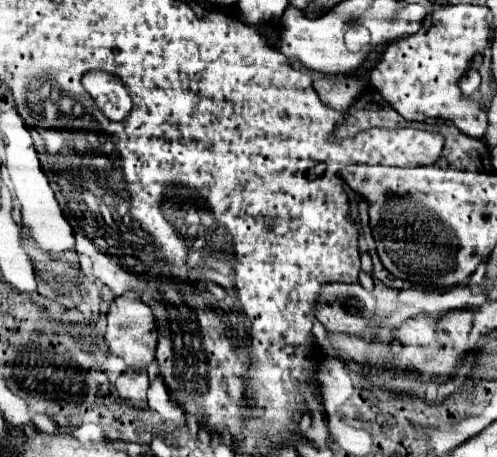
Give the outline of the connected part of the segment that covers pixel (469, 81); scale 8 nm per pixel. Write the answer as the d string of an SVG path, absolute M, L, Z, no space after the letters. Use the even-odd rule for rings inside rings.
M469 70L469 72L461 78L461 84L459 84L463 96L475 96L475 92L479 90L479 82L481 82L479 72L477 72L477 70Z

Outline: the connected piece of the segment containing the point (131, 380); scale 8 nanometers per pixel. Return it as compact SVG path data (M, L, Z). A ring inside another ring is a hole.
M127 368L115 382L115 388L119 392L119 398L135 408L135 410L145 410L147 408L147 390L149 390L149 376L145 370L133 372L133 368Z

